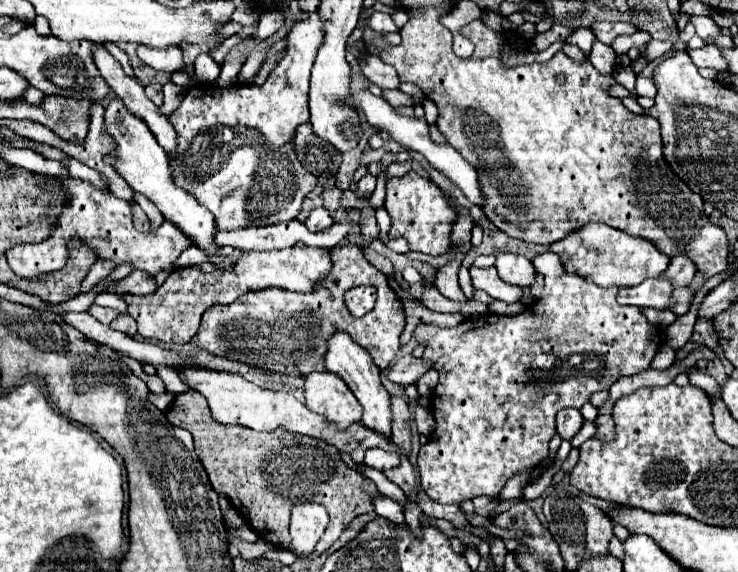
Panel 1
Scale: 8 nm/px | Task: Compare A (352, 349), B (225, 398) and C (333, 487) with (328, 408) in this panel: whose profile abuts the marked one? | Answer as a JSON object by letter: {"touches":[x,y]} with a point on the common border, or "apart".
{"A":{"touches":[350,391]},"B":{"touches":[330,421]},"C":"apart"}

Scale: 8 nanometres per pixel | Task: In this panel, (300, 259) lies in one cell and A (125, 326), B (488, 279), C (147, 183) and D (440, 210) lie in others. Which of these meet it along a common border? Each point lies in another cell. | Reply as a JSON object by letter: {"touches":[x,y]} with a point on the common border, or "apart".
{"A":{"touches":[134,320]},"B":"apart","C":{"touches":[226,270]},"D":"apart"}

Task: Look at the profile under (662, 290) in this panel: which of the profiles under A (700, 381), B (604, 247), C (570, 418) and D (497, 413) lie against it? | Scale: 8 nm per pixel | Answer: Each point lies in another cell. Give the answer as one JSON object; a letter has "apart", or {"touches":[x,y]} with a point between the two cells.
{"A":"apart","B":{"touches":[640,282]},"C":"apart","D":{"touches":[624,304]}}

